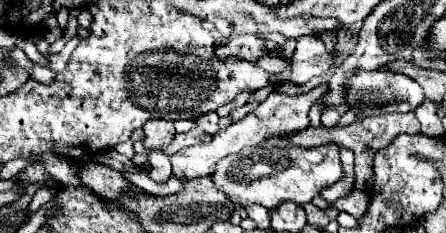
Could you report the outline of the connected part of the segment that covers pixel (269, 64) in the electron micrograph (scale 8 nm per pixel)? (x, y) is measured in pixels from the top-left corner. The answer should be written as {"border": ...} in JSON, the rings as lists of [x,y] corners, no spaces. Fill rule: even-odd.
{"border":[[[261,57],[259,67],[263,67],[267,73],[281,73],[289,66],[285,59],[279,59],[279,57]]]}

